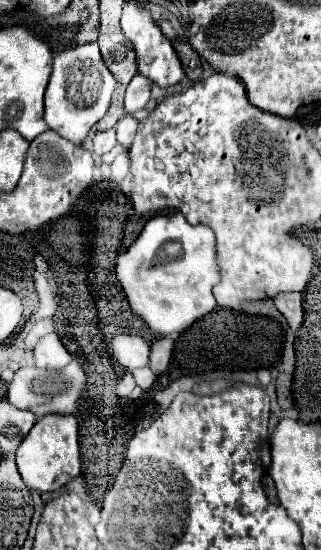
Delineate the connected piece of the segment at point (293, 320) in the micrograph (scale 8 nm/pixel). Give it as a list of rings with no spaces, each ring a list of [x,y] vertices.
[[[293,292],[289,296],[281,294],[281,296],[275,296],[273,298],[275,302],[275,308],[287,318],[291,330],[299,330],[301,322],[303,322],[303,308],[301,308],[301,292]]]

